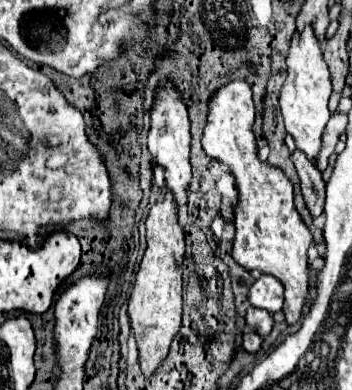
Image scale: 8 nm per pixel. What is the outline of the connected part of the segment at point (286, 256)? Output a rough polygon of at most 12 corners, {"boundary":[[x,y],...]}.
{"boundary":[[246,82],[210,100],[202,146],[236,178],[234,260],[310,294],[312,234],[292,182],[258,160]]}

